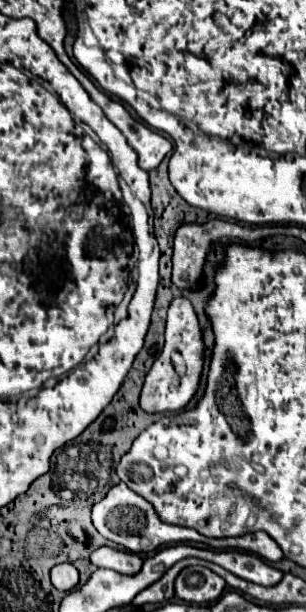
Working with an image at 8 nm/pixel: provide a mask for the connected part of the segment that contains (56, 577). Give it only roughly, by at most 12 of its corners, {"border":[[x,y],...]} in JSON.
{"border":[[71,563],[51,569],[51,583],[71,591],[79,583],[79,571]]}

